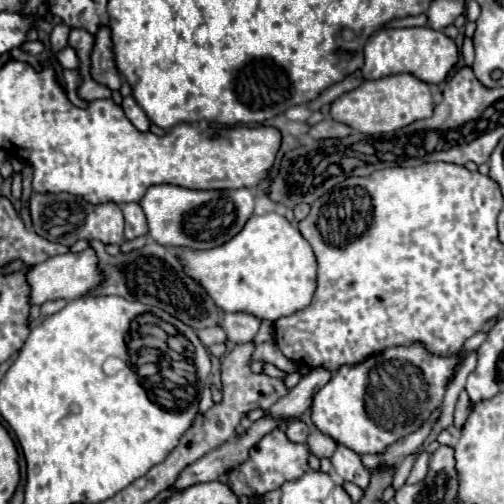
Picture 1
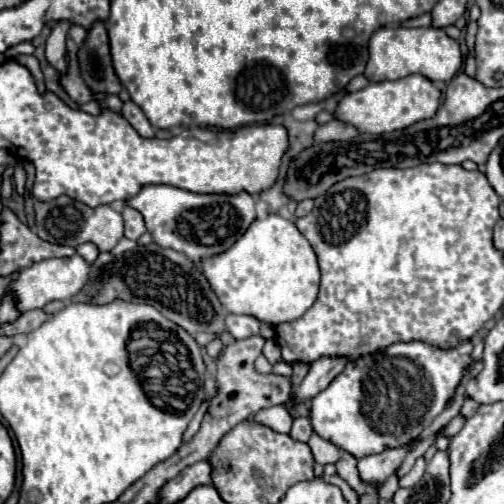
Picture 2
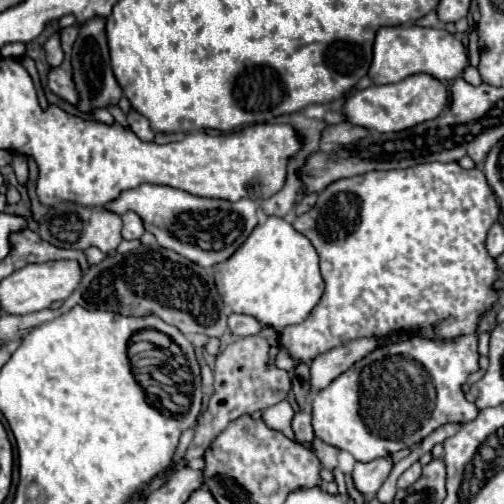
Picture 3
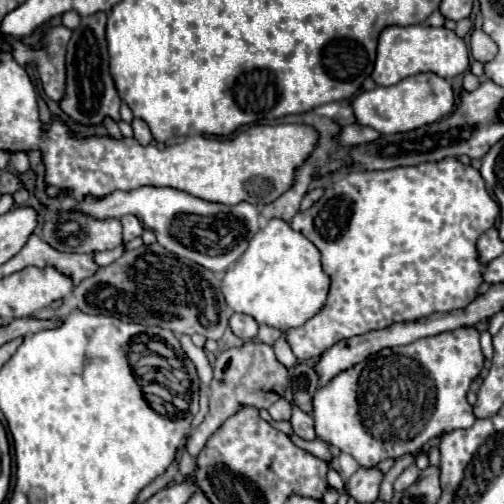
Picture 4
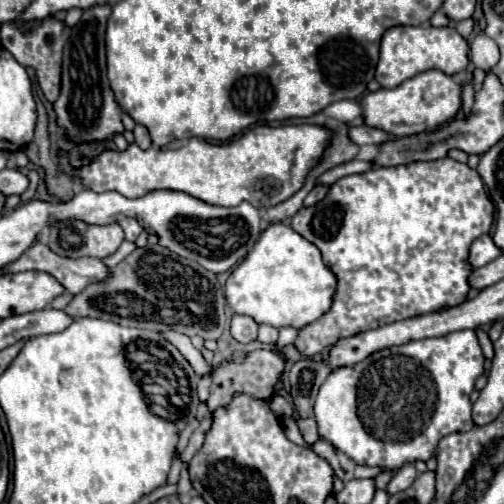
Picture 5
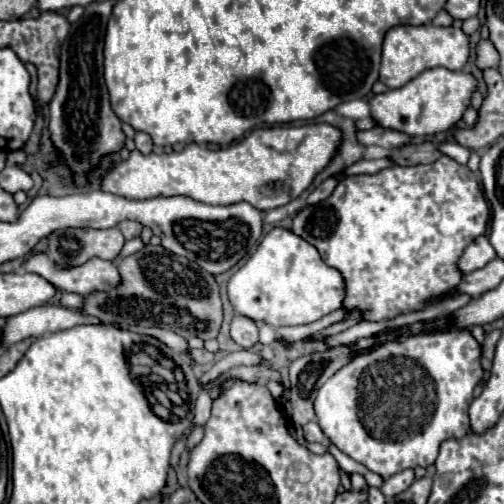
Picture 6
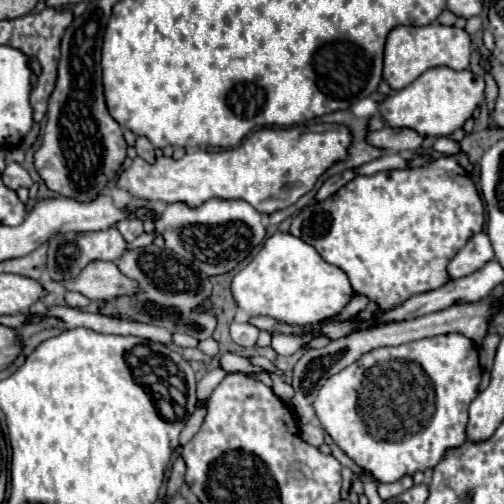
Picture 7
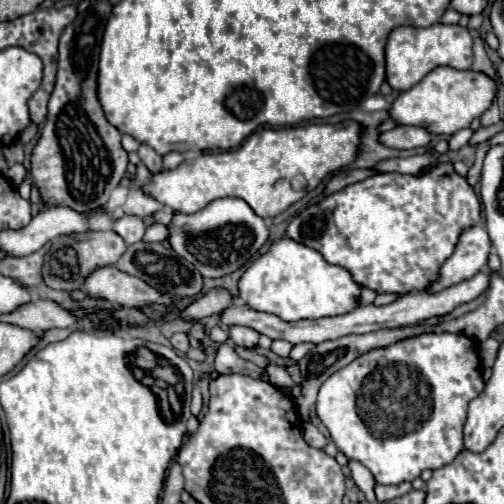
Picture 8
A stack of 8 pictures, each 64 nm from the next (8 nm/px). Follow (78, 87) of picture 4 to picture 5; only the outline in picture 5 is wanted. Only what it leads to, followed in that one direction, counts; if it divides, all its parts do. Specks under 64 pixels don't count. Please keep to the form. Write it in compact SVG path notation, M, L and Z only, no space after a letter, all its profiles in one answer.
M92 6L82 14L82 20L72 28L72 34L64 46L62 62L62 92L54 102L58 124L66 128L70 140L92 142L108 140L114 132L124 132L120 122L120 106L114 98L110 82L106 78L106 48L104 30L110 16L110 6Z

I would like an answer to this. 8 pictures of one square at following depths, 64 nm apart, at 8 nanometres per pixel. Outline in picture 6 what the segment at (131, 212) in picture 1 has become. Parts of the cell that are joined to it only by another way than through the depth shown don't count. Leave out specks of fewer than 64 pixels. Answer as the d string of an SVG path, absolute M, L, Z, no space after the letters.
M124 220L124 222L118 224L118 228L122 230L122 234L124 234L126 240L138 238L140 232L142 232L142 224L138 224L138 222L134 222L134 220Z

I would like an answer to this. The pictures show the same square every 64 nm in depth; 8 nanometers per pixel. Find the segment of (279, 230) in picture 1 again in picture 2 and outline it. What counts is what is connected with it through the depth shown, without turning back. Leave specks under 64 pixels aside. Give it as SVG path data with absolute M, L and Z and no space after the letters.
M278 214L256 218L228 252L202 260L200 270L228 312L250 314L272 326L300 318L318 296L320 270L316 254L294 222Z

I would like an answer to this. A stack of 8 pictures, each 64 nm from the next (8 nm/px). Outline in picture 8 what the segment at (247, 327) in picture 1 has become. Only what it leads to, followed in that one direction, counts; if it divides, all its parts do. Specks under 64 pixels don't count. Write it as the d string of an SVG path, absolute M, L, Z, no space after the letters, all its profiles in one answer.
M230 326L230 338L242 346L242 348L252 348L258 344L258 332L254 328L246 328L246 326Z

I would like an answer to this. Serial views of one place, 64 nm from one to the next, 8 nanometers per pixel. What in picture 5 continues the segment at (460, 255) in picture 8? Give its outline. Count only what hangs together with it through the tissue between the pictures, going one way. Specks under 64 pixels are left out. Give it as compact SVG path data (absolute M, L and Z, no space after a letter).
M484 234L484 236L480 236L480 238L476 238L472 242L472 248L470 248L470 264L474 268L480 268L480 266L492 262L494 258L498 258L500 254L502 252L500 252L500 248L496 248L492 236L490 234Z

